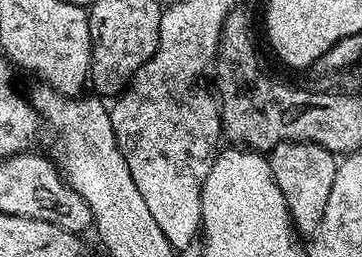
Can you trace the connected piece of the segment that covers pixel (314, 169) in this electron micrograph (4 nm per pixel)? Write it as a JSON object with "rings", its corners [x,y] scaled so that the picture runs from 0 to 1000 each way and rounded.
{"rings":[[[801,545],[793,560],[765,560],[760,576],[749,576],[740,619],[751,693],[762,724],[773,724],[773,755],[785,763],[815,907],[834,926],[865,922],[867,899],[884,879],[895,802],[906,802],[917,708],[928,708],[936,626],[925,595],[909,591],[903,576],[887,576],[881,560],[826,560],[820,545]]]}

